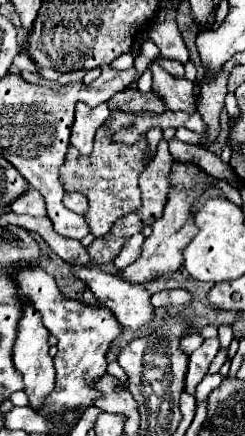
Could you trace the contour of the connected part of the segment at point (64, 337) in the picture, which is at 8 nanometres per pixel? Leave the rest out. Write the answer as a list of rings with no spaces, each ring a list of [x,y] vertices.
[[[39,266],[19,270],[17,274],[17,284],[21,286],[23,296],[29,298],[31,306],[41,314],[45,328],[57,338],[57,354],[55,354],[55,372],[57,372],[57,382],[55,390],[47,396],[41,414],[59,414],[67,408],[89,408],[91,402],[99,396],[91,388],[93,378],[100,378],[107,372],[107,348],[109,344],[121,336],[123,326],[117,322],[115,314],[107,310],[107,306],[97,304],[97,306],[85,306],[85,302],[65,298],[55,280],[41,270]]]

